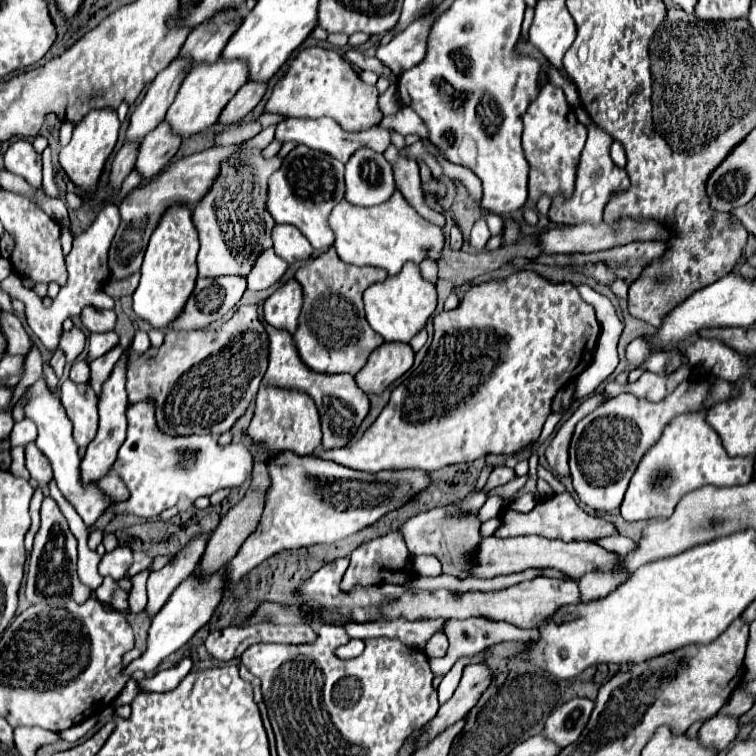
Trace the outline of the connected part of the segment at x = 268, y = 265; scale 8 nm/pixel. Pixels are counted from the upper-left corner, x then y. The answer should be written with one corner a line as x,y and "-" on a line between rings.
272,249
264,251
248,275
248,289
262,291
272,287
282,279
286,269
288,269
288,263
284,263
284,259
280,259

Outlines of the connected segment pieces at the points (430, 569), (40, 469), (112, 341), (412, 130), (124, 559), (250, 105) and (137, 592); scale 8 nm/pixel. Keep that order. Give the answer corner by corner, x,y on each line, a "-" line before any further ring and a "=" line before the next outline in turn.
420,555
414,557
413,573
423,576
438,576
442,574
442,566
433,555
=
36,443
26,447
26,469
30,471
30,477
34,477
40,485
48,485
52,481
52,467
=
114,331
108,333
92,333
88,343
90,343
90,351
88,351
88,359
98,359
100,355
106,355
106,351
110,351
112,347
118,345
118,335
=
403,106
393,116
382,119
382,128
395,129
402,136
417,134
422,138
428,139
429,133
426,125
420,117
409,107
=
118,547
102,557
98,565
98,573
102,577
112,577
114,581
118,581
124,577
130,565
132,565
132,551
128,547
=
248,81
236,95
234,99
226,105
226,109
220,115
220,125
232,125
238,123
240,119
244,119
264,97
268,83
256,83
256,81
=
140,571
138,575
134,575
130,579
134,585
130,591
130,597
128,597
132,613
140,613
146,607
146,577
148,577
148,571

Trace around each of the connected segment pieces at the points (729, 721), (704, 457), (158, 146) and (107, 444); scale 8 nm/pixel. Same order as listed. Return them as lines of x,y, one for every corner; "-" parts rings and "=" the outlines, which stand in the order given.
716,715
708,723
702,725
702,729
698,731
698,739
700,739
700,743
704,743
708,747
716,747
718,751
722,751
728,745
728,741
736,739
738,727
740,727
738,719
=
716,379
704,399
704,409
684,413
674,417
662,431
660,439
654,443
652,449
646,451
636,473
630,479
626,497
620,505
620,513
626,521
640,521
640,519
666,519
672,515
676,503
690,491
696,491
704,485
744,485
752,481
754,475
754,457
730,457
718,433
706,423
706,411
722,401
734,399
740,395
740,385
=
162,121
156,129
152,129
152,133
144,137
136,161
136,169
144,175
144,179
152,179
164,169
164,165
176,155
180,141
182,139
172,133
166,121
=
124,355
120,357
120,361
116,363
110,379
104,383
102,387
102,395
100,395
100,401
98,401
98,411
100,411
100,427
98,427
98,433
96,437
92,439
92,443
88,445
88,451
86,451
86,457
80,465
80,471
82,471
82,481
84,483
90,483
90,481
98,481
100,477
104,477
112,463
116,461
116,453
120,449
120,445
124,443
126,439
126,407
128,407
128,401
126,401
126,389
124,389

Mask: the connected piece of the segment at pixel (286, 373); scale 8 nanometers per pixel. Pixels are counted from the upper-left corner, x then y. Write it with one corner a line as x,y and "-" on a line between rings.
266,325
268,335
270,335
270,365
264,375
264,385
276,385
276,387
286,387
286,389
300,389
308,393
322,419
322,449
336,449
336,447
346,447
348,441
354,437
358,431
362,419
368,415
370,409
370,399
358,389
356,381
352,375
318,375
304,367
300,363
296,347
292,343
292,335
288,331
278,331
270,325

